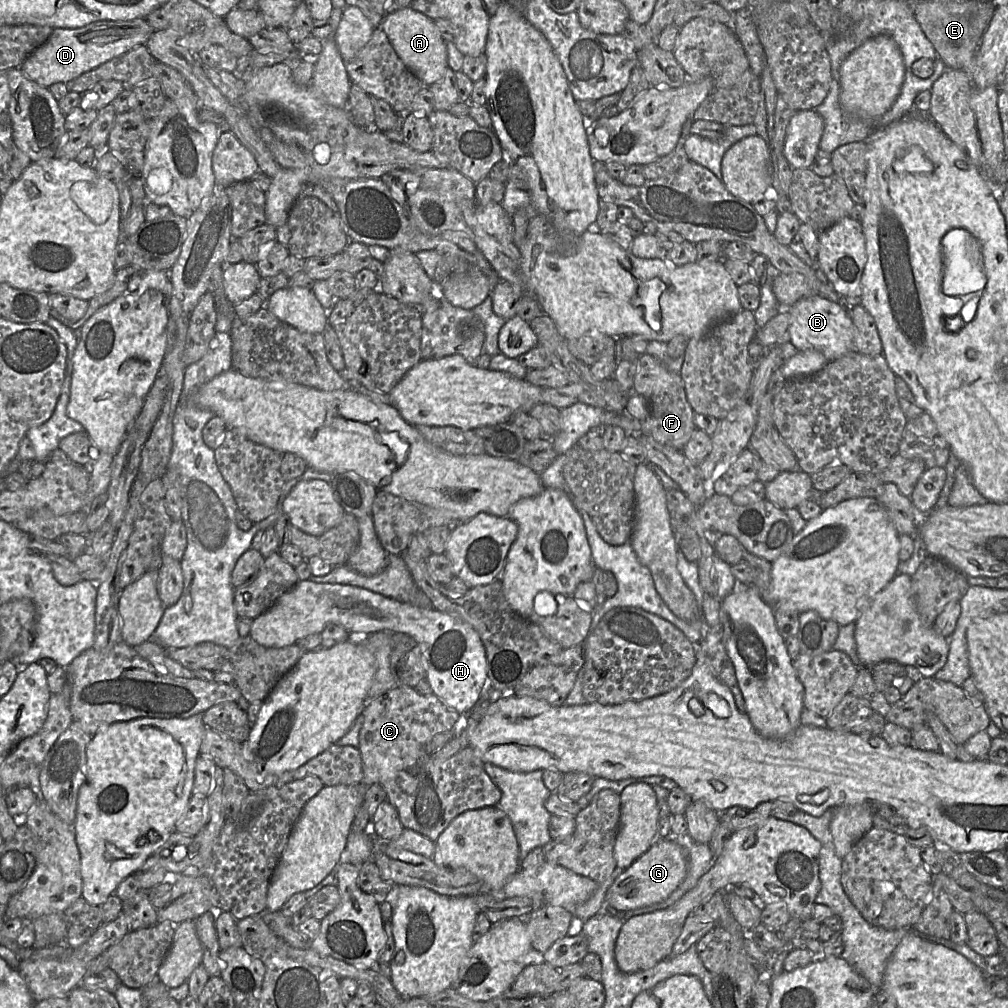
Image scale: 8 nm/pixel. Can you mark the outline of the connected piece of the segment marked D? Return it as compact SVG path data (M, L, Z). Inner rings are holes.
M144 18L101 20L74 29L55 28L48 40L25 59L21 69L30 80L46 88L58 82L67 83L137 46L145 45L153 32L155 30Z

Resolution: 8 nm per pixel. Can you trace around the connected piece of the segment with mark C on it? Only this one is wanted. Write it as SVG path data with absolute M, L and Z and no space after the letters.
M393 687L379 697L367 702L364 721L359 733L359 752L362 758L362 784L370 787L381 785L387 799L398 811L404 828L414 830L432 841L436 841L450 822L459 814L484 807L496 806L501 798L499 787L484 770L484 763L471 747L455 753L443 761L433 761L426 752L427 744L437 734L450 731L459 714L449 708L436 695L420 695L413 687Z

